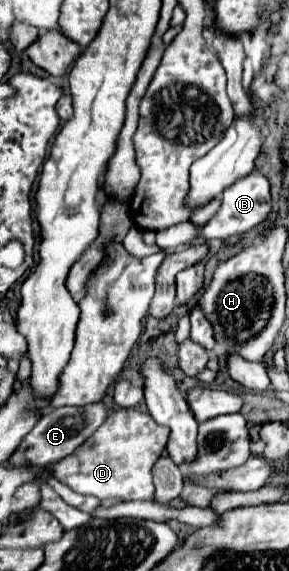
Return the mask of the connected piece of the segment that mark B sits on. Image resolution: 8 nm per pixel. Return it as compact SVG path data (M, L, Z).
M250 172L248 176L242 176L222 192L222 206L216 212L216 216L206 222L198 236L204 240L226 240L228 236L240 236L244 232L250 232L254 226L258 226L262 220L268 218L270 214L270 184L264 174L260 172Z

